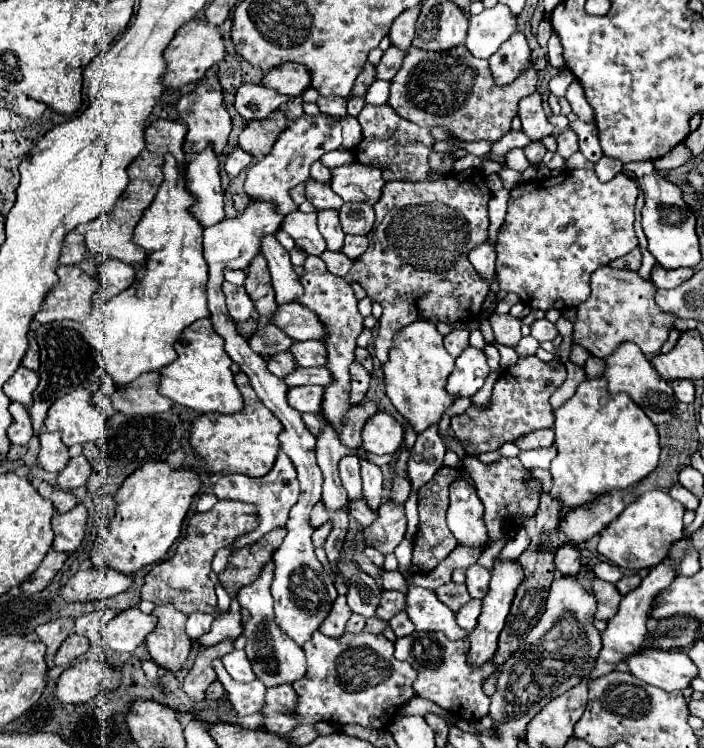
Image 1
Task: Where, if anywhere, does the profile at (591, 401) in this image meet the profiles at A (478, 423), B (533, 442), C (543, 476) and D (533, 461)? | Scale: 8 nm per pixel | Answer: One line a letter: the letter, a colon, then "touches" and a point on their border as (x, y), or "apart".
A: touches (554, 419)
B: touches (554, 435)
C: touches (552, 479)
D: touches (554, 456)

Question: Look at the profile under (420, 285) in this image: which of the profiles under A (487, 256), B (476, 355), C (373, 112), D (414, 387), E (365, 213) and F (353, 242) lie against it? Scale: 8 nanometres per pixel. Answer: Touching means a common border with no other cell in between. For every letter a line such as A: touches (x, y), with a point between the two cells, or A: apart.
A: touches (474, 267)
B: apart
C: touches (407, 180)
D: touches (399, 331)
E: touches (375, 219)
F: touches (367, 249)

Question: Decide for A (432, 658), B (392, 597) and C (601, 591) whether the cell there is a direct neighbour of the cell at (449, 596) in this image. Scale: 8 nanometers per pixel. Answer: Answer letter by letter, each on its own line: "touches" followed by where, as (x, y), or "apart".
A: apart
B: apart
C: apart

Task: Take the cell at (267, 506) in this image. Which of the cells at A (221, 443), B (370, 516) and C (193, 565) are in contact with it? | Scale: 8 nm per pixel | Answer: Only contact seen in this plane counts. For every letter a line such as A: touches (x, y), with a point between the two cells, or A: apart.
A: touches (254, 476)
B: apart
C: touches (245, 502)

